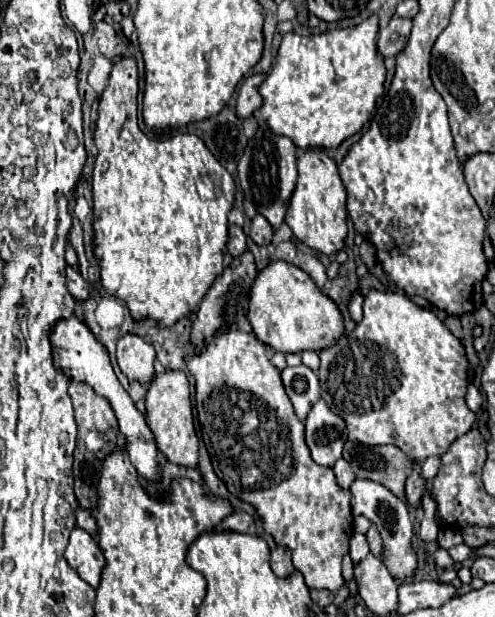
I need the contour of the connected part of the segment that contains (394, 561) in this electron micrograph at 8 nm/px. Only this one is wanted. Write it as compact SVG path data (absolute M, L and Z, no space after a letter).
M356 479L352 489L352 513L354 517L364 515L368 517L376 529L380 531L382 537L382 563L388 567L390 575L394 579L406 579L412 577L418 569L418 557L416 551L412 549L412 523L410 523L410 515L408 515L408 507L406 503L396 497L392 491L388 491L388 487L380 485L380 483L372 483L368 479Z

